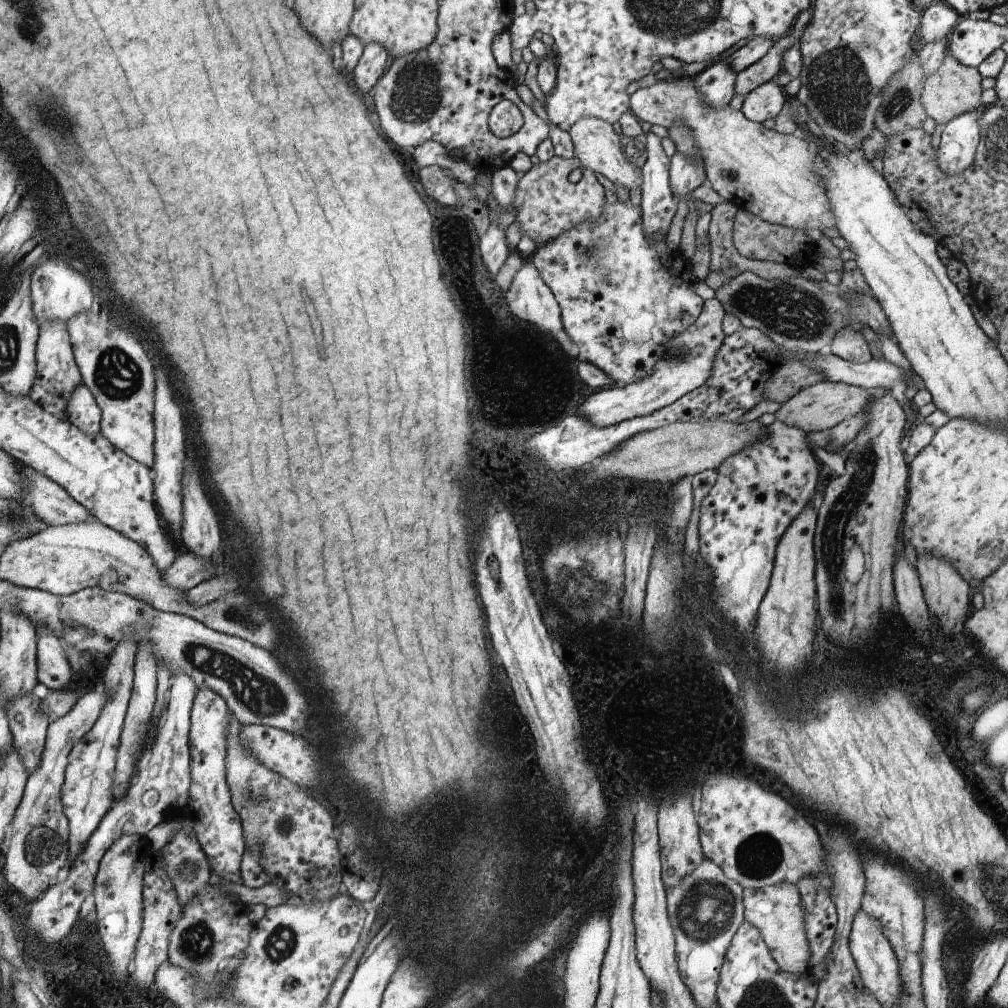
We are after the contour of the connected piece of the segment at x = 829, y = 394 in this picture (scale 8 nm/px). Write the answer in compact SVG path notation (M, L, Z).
M822 381L798 392L791 397L782 408L775 413L776 420L788 426L800 428L804 433L825 433L829 429L841 424L844 420L858 415L868 404L870 390L844 384L844 382Z

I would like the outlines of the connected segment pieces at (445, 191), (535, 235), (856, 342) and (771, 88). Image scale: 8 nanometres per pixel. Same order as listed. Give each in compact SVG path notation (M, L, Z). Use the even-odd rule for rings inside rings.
M428 166L418 172L420 182L430 199L440 202L442 206L455 206L458 200L454 190L455 178L446 175L440 166Z
M554 156L548 162L534 165L518 180L512 209L516 210L516 221L522 237L530 236L540 246L572 230L580 222L596 222L606 202L605 182L599 176L583 168L577 157L568 160ZM576 170L582 170L582 178L578 182L570 182L570 173Z
M852 326L842 328L834 336L831 346L832 354L849 362L864 363L873 358L864 334Z
M775 80L769 81L746 95L741 112L752 123L763 123L776 119L788 100L784 88Z

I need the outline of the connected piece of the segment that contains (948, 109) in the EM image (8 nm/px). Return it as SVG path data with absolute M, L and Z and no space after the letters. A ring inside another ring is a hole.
M947 54L935 74L925 80L920 103L926 110L927 117L932 118L937 125L946 125L969 111L985 109L981 102L982 80L983 77L976 67L960 65L950 54Z

